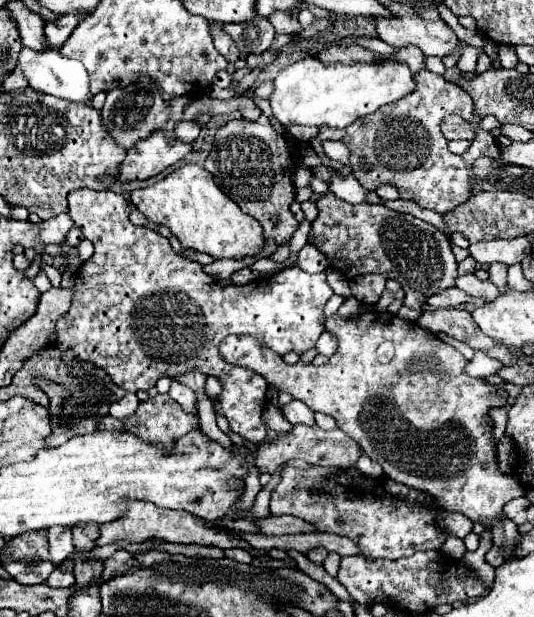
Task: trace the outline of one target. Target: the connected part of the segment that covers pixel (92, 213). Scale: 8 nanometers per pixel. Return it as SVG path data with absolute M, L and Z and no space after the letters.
M77 189L69 193L67 201L67 213L83 231L83 235L95 245L95 253L75 273L71 309L65 317L57 321L57 347L61 349L65 363L93 363L95 367L105 369L105 373L113 379L115 385L131 393L137 393L139 389L149 391L151 387L155 387L157 379L173 379L187 371L201 371L205 375L217 377L223 385L223 391L215 399L215 411L229 421L233 433L257 445L263 443L267 439L267 427L261 421L261 413L265 409L267 383L255 371L235 367L223 361L219 355L219 343L231 333L241 333L253 335L257 341L261 341L265 347L273 349L279 355L285 355L289 351L309 351L311 347L315 347L319 335L325 331L323 307L333 295L333 289L327 285L325 273L311 275L299 269L297 265L291 265L265 281L253 281L241 287L219 287L217 281L207 275L199 263L187 261L185 257L175 253L167 237L161 237L153 229L131 225L131 209L123 195L111 189Z

